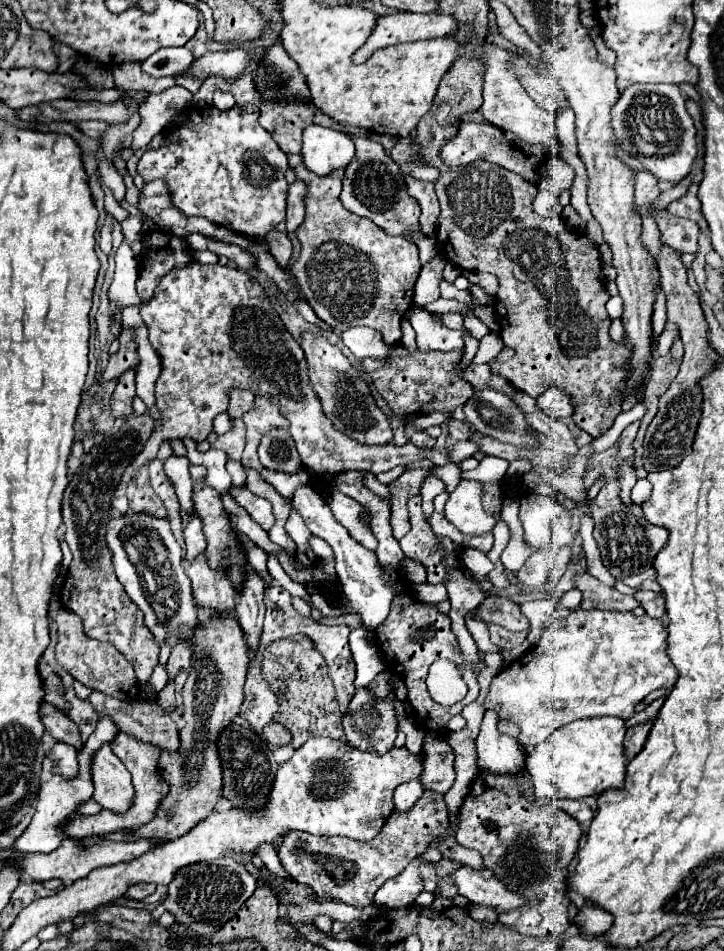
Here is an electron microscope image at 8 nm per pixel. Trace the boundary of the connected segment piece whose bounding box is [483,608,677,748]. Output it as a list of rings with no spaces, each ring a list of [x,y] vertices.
[[[577,608],[573,614],[569,614],[567,618],[563,620],[557,620],[541,638],[541,642],[529,650],[525,656],[521,656],[519,660],[515,660],[513,664],[505,666],[493,680],[491,680],[491,686],[489,686],[489,692],[487,692],[487,698],[485,698],[485,712],[487,710],[495,710],[499,718],[505,718],[505,720],[511,720],[513,724],[519,726],[519,744],[521,746],[535,746],[539,742],[543,742],[555,728],[559,726],[565,726],[569,722],[575,722],[575,720],[581,720],[581,718],[593,718],[593,716],[617,716],[617,718],[629,718],[635,714],[635,706],[647,696],[651,694],[653,690],[659,690],[659,688],[667,688],[671,690],[673,684],[675,684],[675,678],[677,678],[677,672],[675,672],[675,666],[671,664],[671,658],[667,656],[667,628],[663,624],[663,620],[657,620],[657,618],[651,618],[651,616],[635,616],[631,612],[617,612],[617,610],[583,610],[583,608]]]

